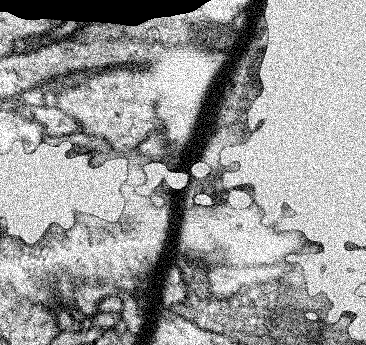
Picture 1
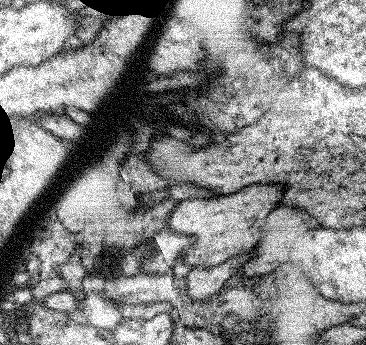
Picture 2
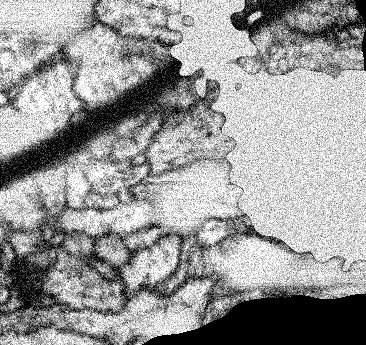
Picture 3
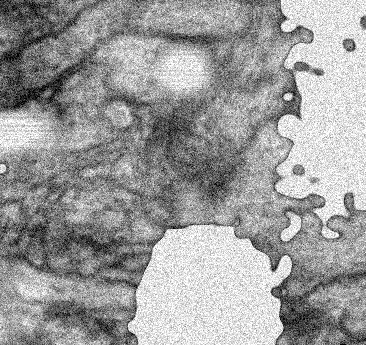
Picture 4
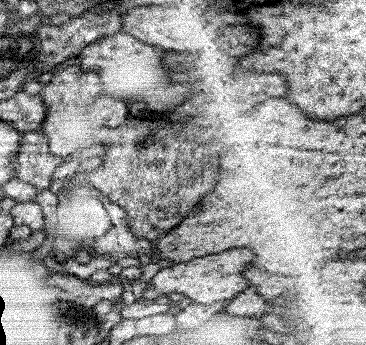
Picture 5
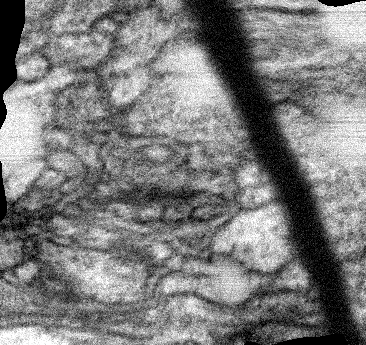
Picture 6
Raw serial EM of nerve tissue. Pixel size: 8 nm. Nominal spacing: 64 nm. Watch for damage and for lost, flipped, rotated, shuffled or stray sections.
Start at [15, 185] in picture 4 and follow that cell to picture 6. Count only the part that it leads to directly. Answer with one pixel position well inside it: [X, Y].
[56, 139]

